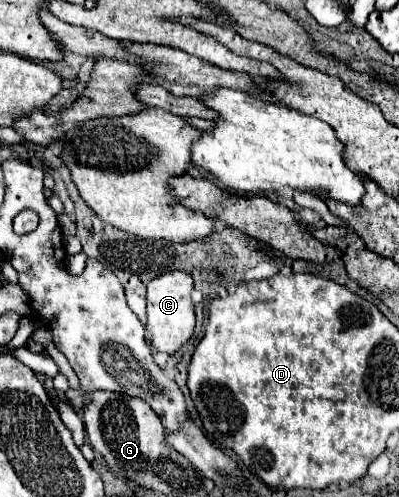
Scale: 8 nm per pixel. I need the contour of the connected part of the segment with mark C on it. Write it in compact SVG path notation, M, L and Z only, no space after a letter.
M167 272L147 284L147 332L159 352L177 352L195 330L195 308L191 302L193 278L187 272Z

